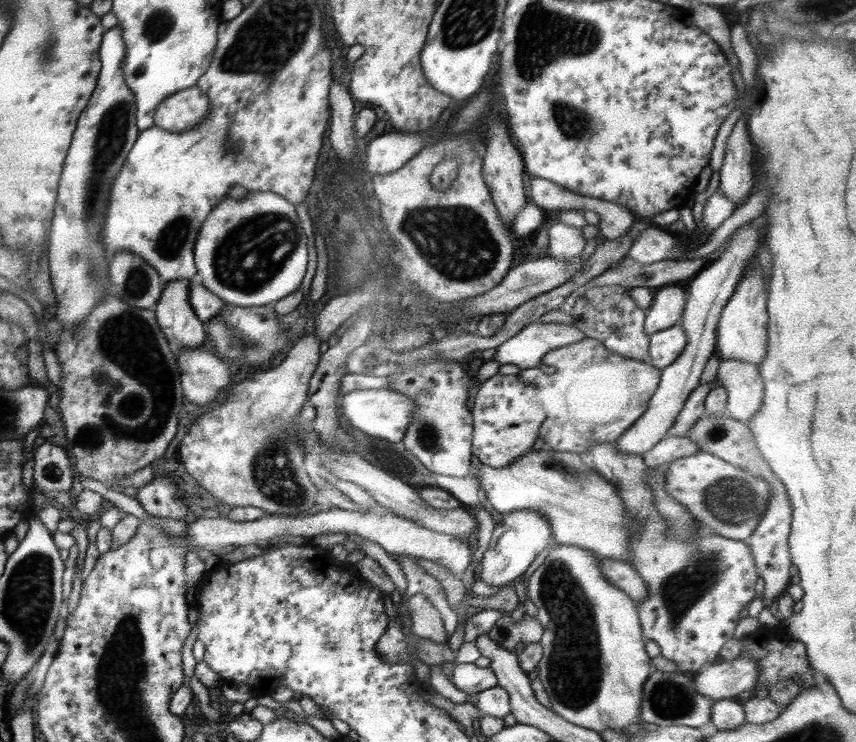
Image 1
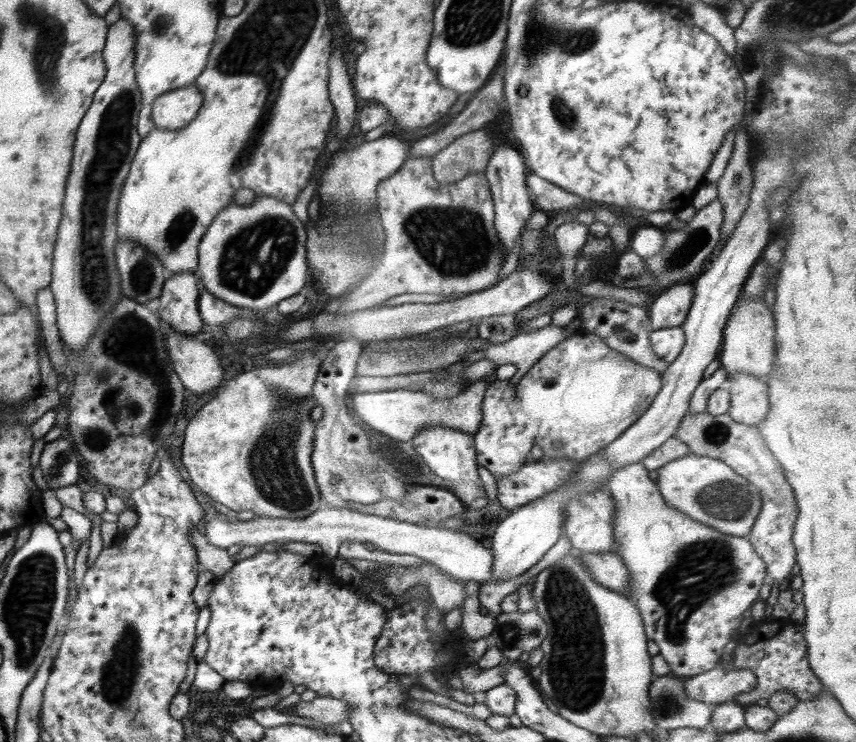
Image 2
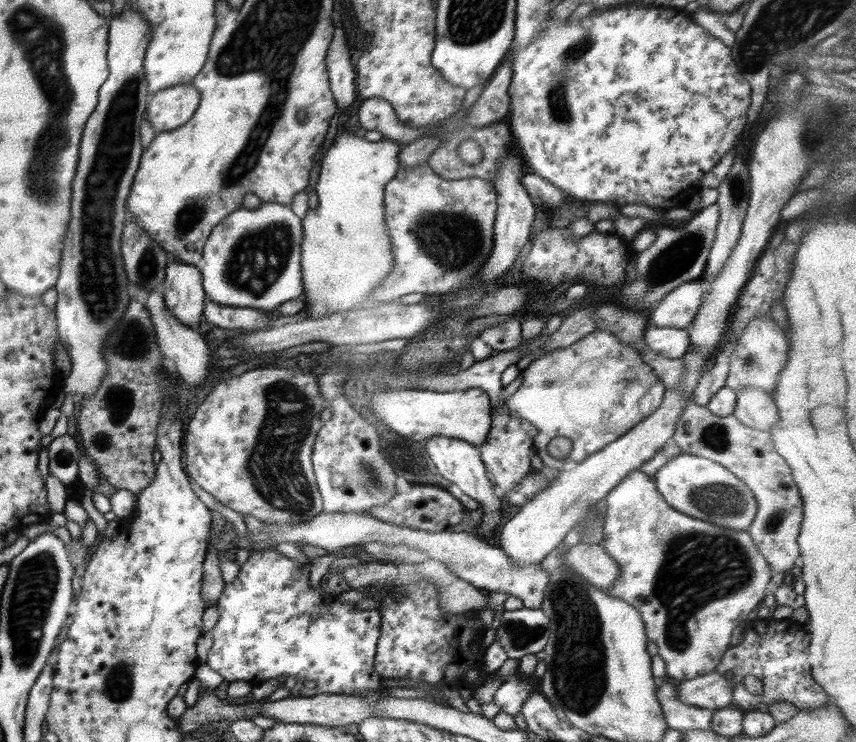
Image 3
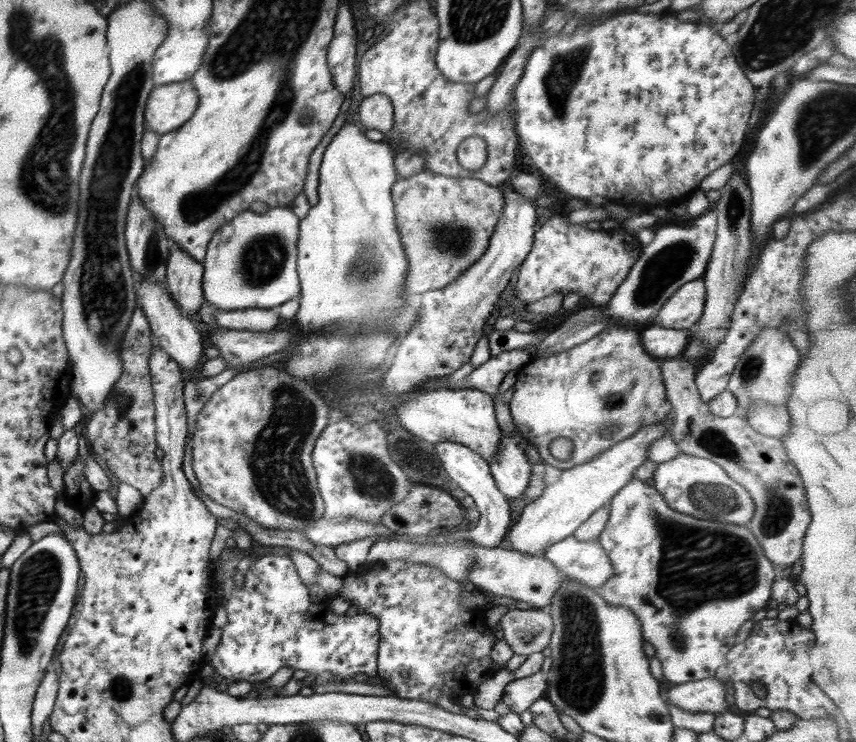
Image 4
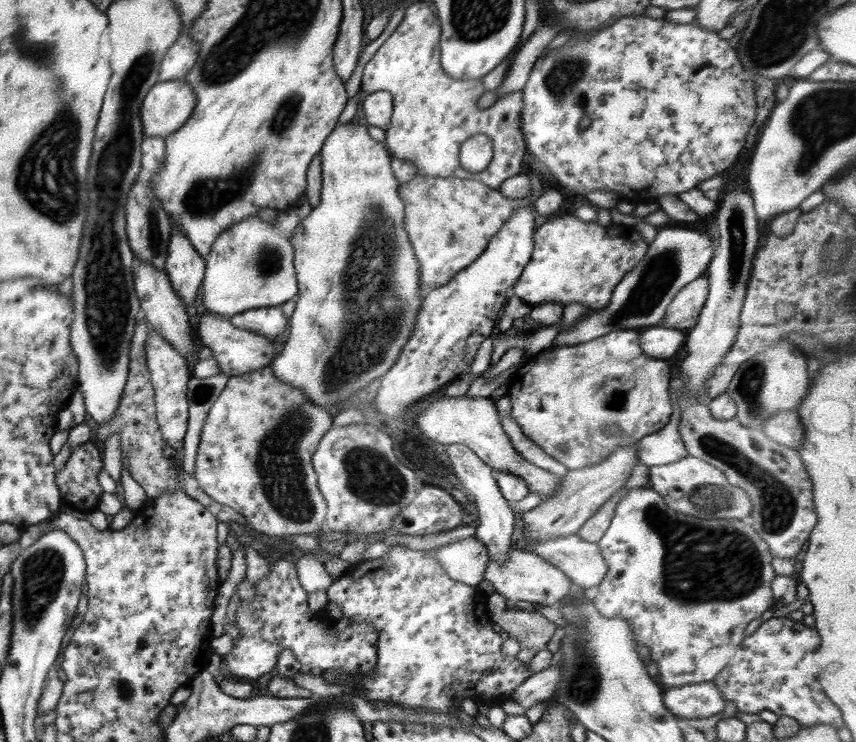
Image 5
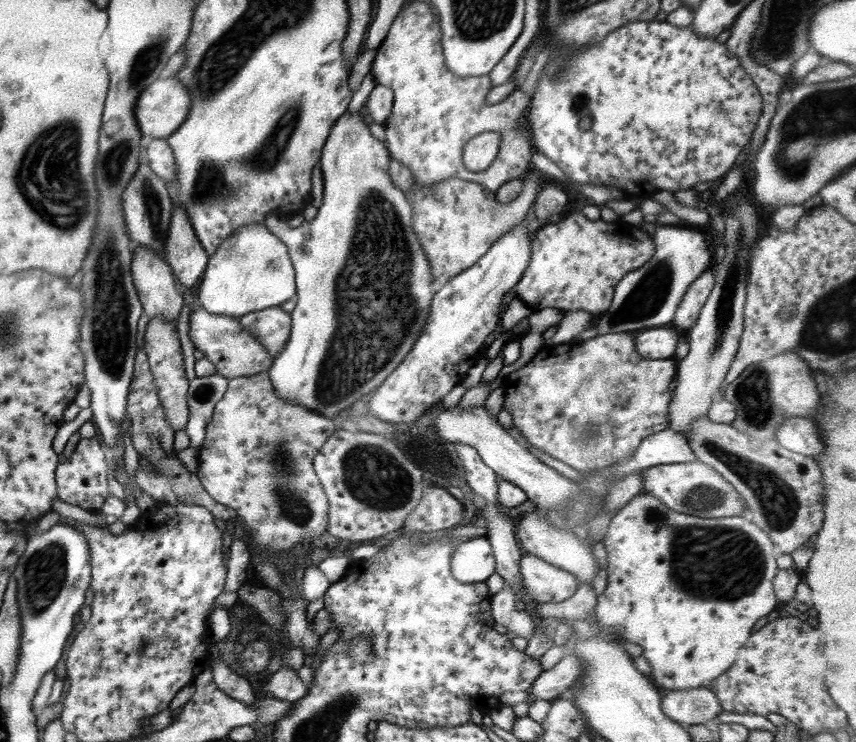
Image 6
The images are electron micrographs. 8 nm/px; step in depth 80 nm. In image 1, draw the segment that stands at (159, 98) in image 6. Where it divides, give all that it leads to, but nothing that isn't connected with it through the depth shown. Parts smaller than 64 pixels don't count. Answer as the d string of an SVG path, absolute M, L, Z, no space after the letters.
M192 85L160 101L152 113L156 127L179 133L201 123L209 110L209 98Z

